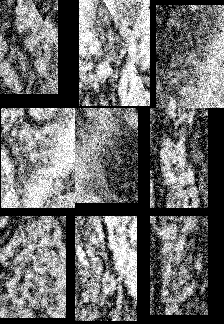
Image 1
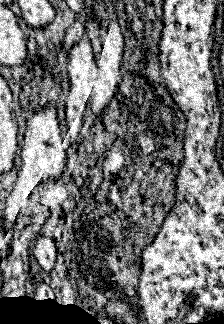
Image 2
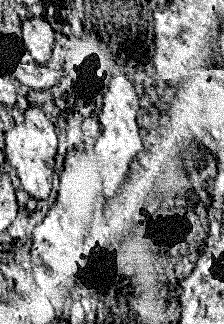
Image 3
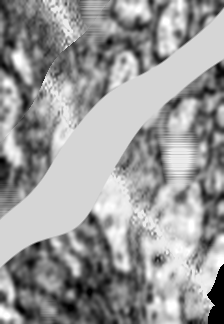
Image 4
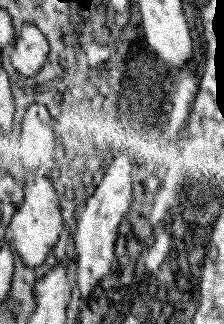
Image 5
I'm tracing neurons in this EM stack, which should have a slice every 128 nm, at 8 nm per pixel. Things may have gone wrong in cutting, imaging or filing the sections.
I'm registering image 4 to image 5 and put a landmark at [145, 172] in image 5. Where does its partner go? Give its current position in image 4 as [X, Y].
[41, 145]

